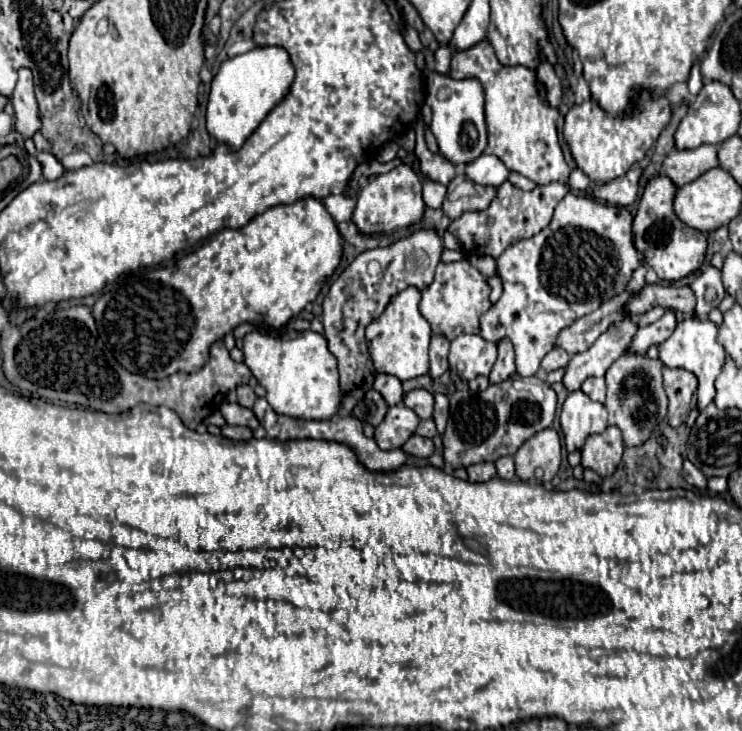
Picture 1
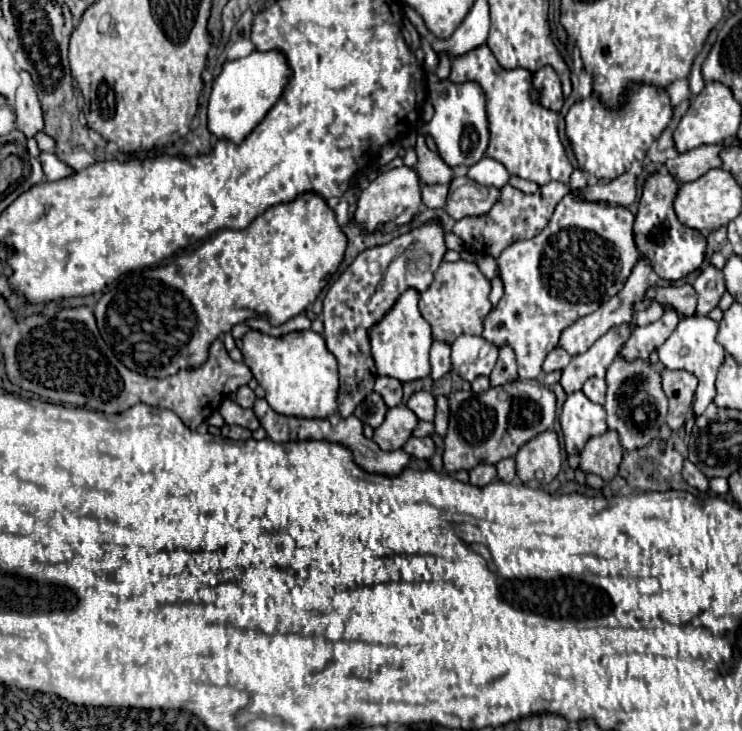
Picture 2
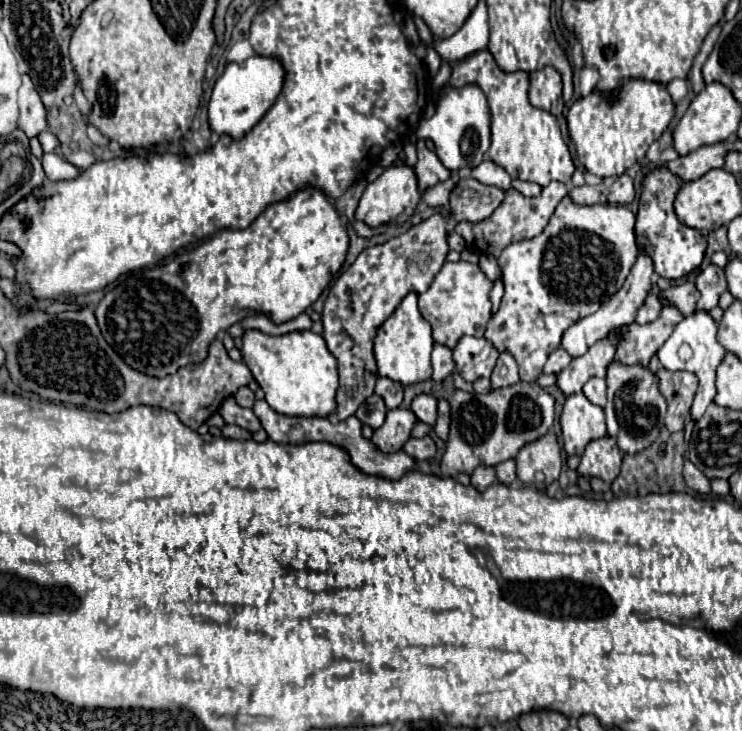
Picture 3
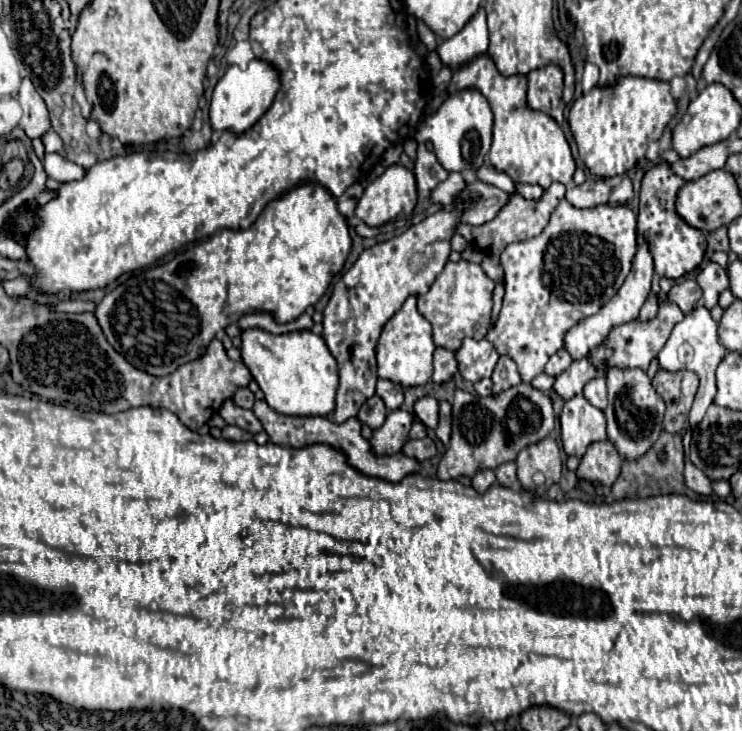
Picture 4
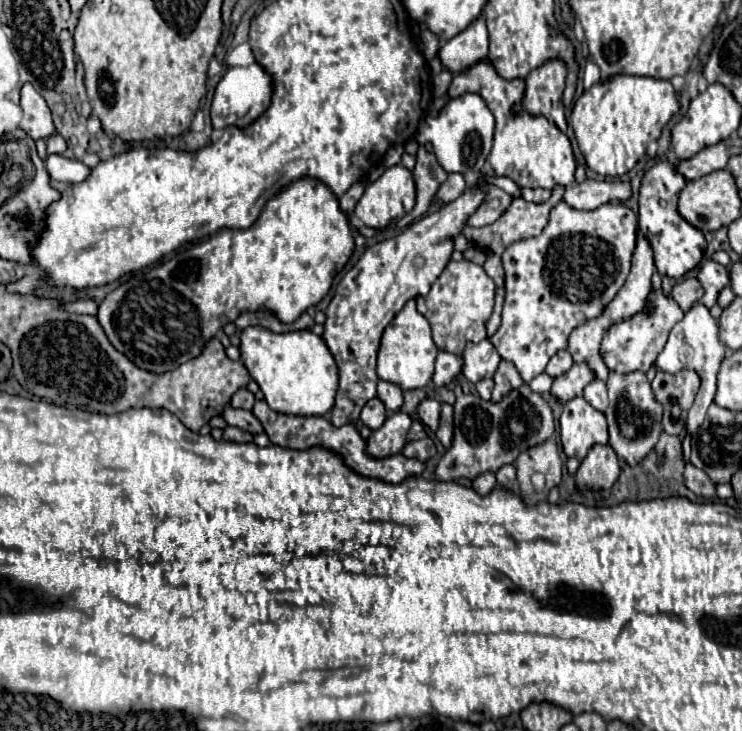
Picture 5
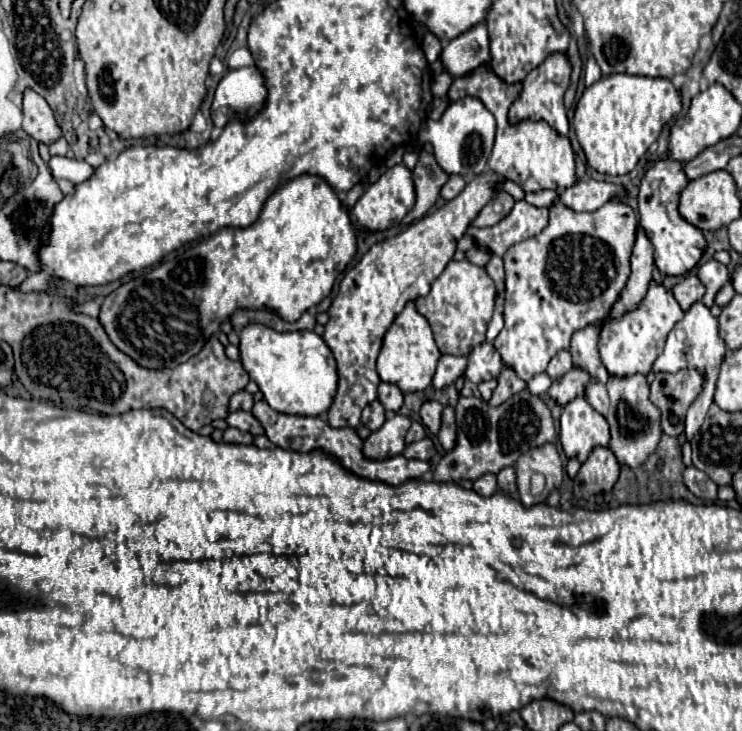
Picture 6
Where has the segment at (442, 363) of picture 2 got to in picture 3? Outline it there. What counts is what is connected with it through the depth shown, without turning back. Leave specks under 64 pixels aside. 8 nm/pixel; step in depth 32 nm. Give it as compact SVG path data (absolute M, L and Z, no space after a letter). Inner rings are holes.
M434 344L432 350L432 380L442 382L446 376L454 372L454 360L452 360L452 350L444 344Z

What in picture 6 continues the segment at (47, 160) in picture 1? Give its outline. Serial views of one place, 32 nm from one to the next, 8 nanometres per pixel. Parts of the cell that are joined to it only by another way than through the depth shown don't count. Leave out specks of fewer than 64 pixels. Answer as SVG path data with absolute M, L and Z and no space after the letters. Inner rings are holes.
M52 156L48 162L48 168L54 176L54 180L70 180L72 184L82 184L94 174L94 168L86 164L84 160L66 158L66 156Z

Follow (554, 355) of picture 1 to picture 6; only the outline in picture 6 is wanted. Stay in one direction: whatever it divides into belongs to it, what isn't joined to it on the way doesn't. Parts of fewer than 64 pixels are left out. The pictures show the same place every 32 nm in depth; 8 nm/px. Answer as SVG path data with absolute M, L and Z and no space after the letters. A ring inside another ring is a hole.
M562 350L562 352L558 352L558 354L550 360L550 364L548 364L548 368L546 368L546 374L548 374L552 380L556 380L556 378L564 376L570 368L572 368L570 352L568 352L568 350Z

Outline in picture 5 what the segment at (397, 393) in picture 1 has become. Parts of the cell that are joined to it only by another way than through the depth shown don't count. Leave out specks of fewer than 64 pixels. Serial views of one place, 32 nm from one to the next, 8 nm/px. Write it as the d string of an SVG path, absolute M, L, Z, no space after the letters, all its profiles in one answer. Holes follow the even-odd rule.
M378 382L378 398L384 402L388 412L396 412L402 406L402 388L392 382Z

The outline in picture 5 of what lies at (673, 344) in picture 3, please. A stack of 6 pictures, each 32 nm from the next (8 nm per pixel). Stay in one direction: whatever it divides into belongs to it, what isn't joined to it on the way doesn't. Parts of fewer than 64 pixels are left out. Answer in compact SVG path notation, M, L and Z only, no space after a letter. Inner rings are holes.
M696 304L690 312L684 314L684 318L672 328L670 332L670 338L664 346L664 350L658 354L656 358L656 366L664 372L678 372L678 370L694 370L698 372L702 384L700 384L700 392L696 394L696 400L694 400L694 406L690 408L688 412L688 432L694 434L704 416L706 416L706 410L708 406L714 402L714 394L716 394L716 374L718 374L718 368L720 368L720 362L726 354L726 346L720 342L718 338L718 322L710 316L710 310L704 308L702 304Z

